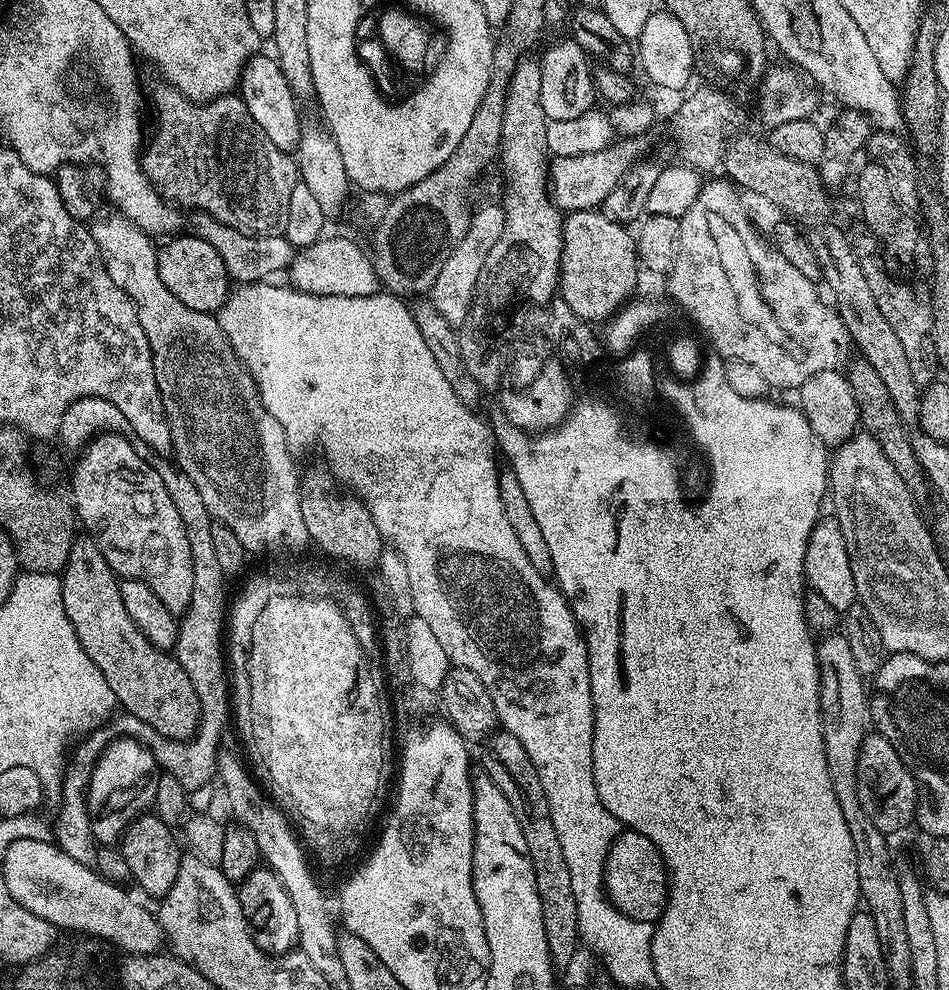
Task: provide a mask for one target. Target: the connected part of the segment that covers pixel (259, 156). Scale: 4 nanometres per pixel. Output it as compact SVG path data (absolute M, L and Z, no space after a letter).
M163 87L152 92L156 129L149 140L147 137L140 158L140 168L152 187L162 193L165 201L200 208L196 210L247 236L283 236L286 210L290 207L290 190L294 190L298 183L295 159L289 153L278 150L278 146L274 146L274 142L258 130L239 95L229 94L197 102L189 100L177 88Z

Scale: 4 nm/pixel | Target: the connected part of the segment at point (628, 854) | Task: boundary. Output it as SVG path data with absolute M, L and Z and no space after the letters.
M631 830L621 831L604 863L604 891L608 893L608 901L626 918L651 925L659 921L668 901L668 867L650 838Z

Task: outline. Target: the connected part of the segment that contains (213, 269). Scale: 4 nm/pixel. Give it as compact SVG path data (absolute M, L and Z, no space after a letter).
M179 236L172 238L177 240L172 240L169 244L159 245L156 253L158 278L162 278L166 290L170 290L170 294L174 294L182 306L190 306L190 310L209 314L219 313L228 301L230 277L222 258L218 258L218 250L214 250L214 246L210 246L210 242L201 236Z

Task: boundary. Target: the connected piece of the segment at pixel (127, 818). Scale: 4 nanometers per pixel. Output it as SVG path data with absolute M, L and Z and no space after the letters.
M116 739L98 758L88 783L87 795L92 839L97 845L115 845L124 831L155 805L157 775L154 757L133 740Z

